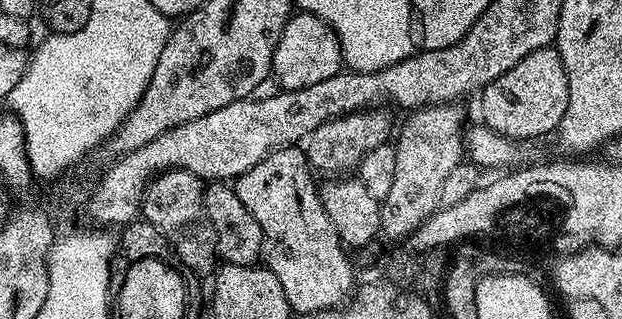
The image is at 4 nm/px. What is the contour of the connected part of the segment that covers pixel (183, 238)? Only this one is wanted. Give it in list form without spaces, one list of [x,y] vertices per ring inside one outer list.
[[[163,171],[152,179],[145,189],[141,215],[149,225],[164,237],[168,248],[188,267],[199,275],[210,276],[217,267],[214,227],[207,220],[203,208],[204,180],[188,171]]]

